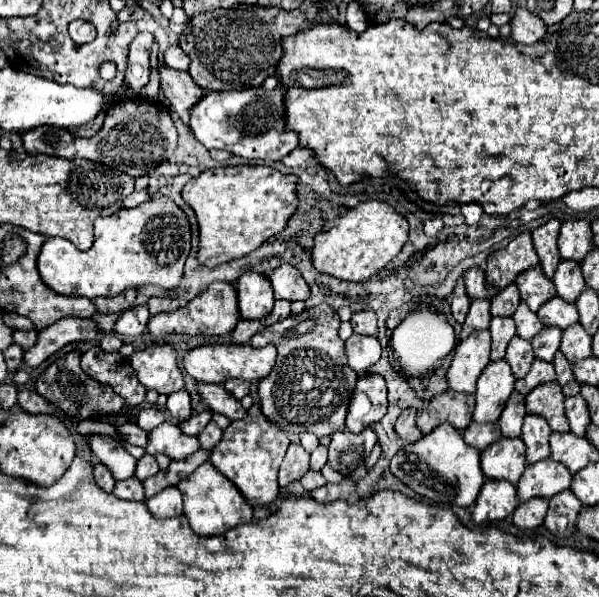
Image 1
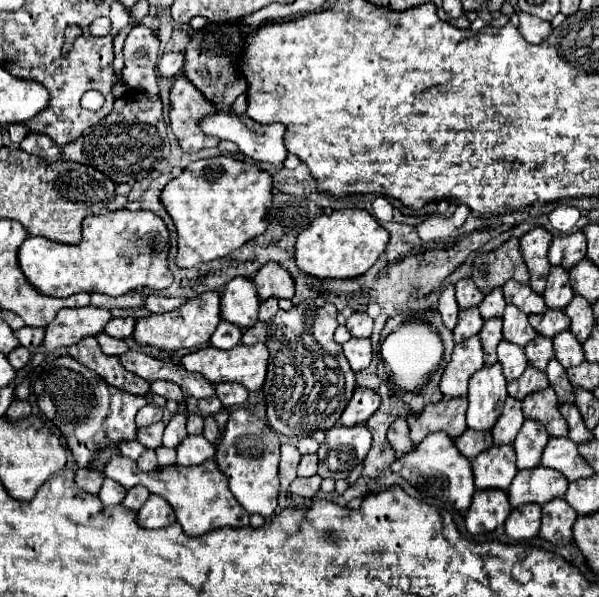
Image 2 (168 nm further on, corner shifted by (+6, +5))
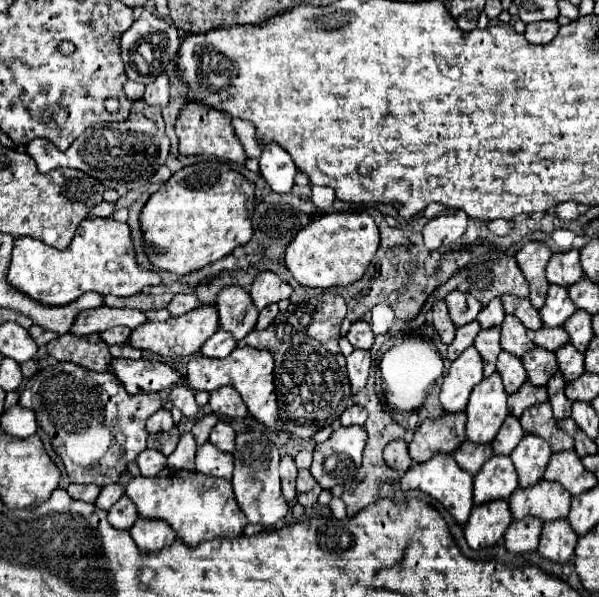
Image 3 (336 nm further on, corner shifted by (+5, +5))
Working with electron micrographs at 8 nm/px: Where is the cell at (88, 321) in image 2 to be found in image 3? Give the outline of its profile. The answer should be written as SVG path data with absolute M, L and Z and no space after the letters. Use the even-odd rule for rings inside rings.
M102 305L96 309L80 311L70 327L70 333L84 337L90 333L102 333L116 325L126 325L130 329L136 329L142 323L146 323L146 317L138 309L112 309Z

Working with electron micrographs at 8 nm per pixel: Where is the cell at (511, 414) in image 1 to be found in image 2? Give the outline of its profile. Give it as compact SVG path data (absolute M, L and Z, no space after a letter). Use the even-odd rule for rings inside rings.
M507 399L501 417L497 419L499 423L493 427L493 443L495 445L511 445L515 441L515 435L519 433L525 417L521 413L521 401L517 399Z

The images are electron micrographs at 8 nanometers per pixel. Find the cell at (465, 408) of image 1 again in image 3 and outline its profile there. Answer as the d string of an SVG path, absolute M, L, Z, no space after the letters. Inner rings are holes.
M444 413L436 419L426 419L414 433L412 441L408 443L410 457L416 463L422 463L430 459L430 455L442 451L442 453L454 453L462 441L466 441L464 435L466 425L466 413Z

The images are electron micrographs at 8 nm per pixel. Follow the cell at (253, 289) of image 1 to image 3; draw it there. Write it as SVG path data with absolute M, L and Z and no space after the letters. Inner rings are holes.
M236 285L224 287L216 301L220 327L230 331L236 341L244 339L256 325L258 309L254 307L250 295Z

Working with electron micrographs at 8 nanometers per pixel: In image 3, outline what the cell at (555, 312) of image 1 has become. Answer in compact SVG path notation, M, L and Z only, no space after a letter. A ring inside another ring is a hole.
M540 327L538 331L528 331L528 337L548 351L556 351L568 341L564 327Z

